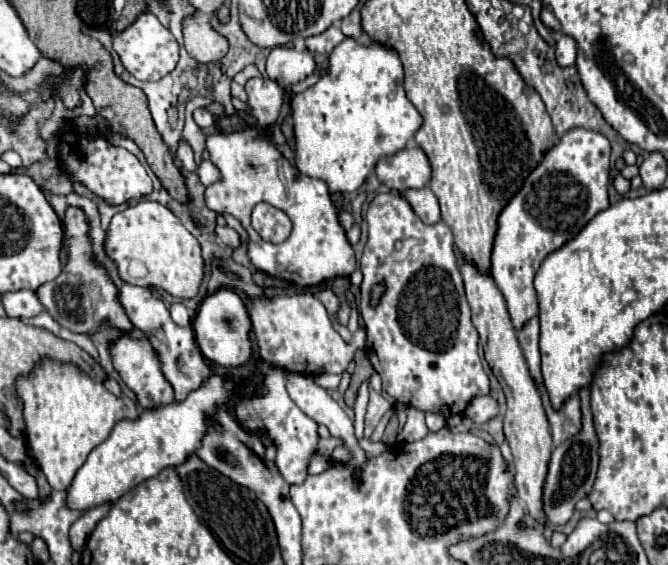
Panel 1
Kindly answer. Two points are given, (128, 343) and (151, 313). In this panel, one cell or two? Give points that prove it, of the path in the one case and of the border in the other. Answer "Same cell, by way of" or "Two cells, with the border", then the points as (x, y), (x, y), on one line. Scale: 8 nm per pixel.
Two cells, with the border (134, 328), (148, 337), (152, 347), (156, 350), (160, 360), (160, 369), (168, 383), (172, 386), (174, 402)

